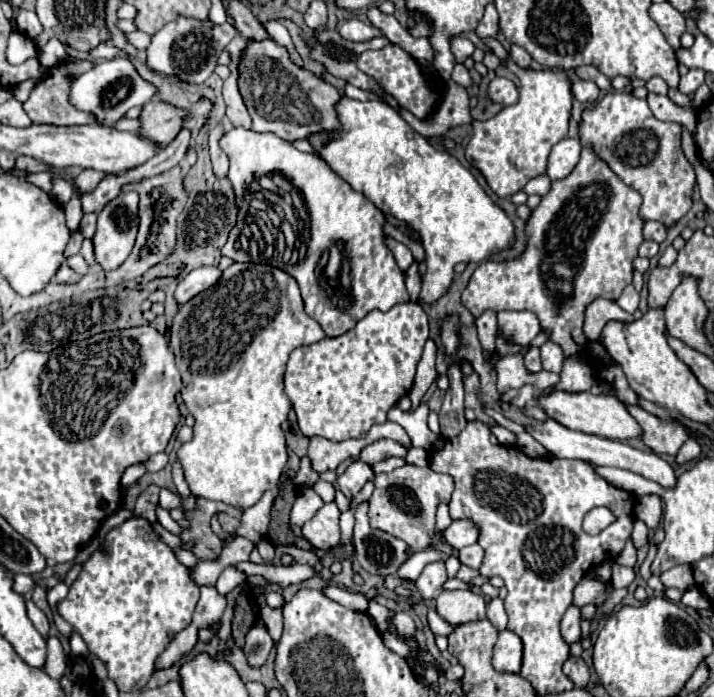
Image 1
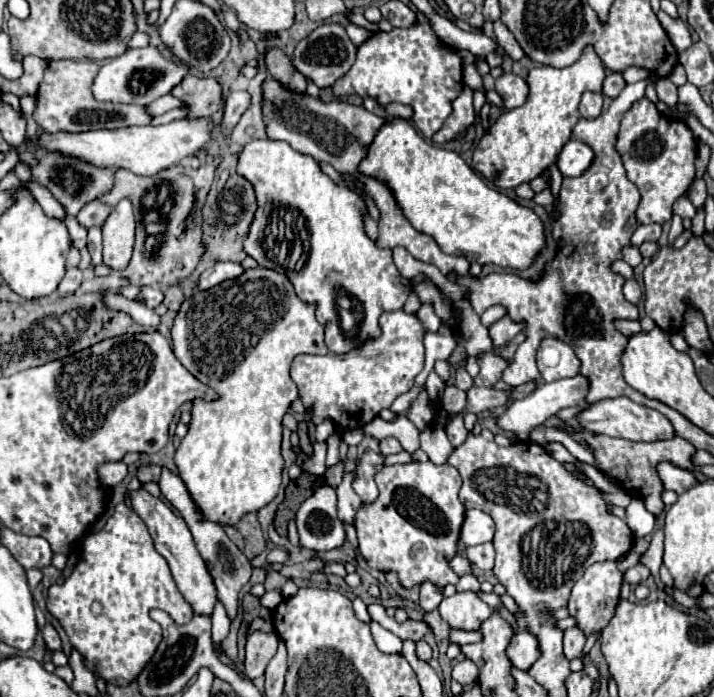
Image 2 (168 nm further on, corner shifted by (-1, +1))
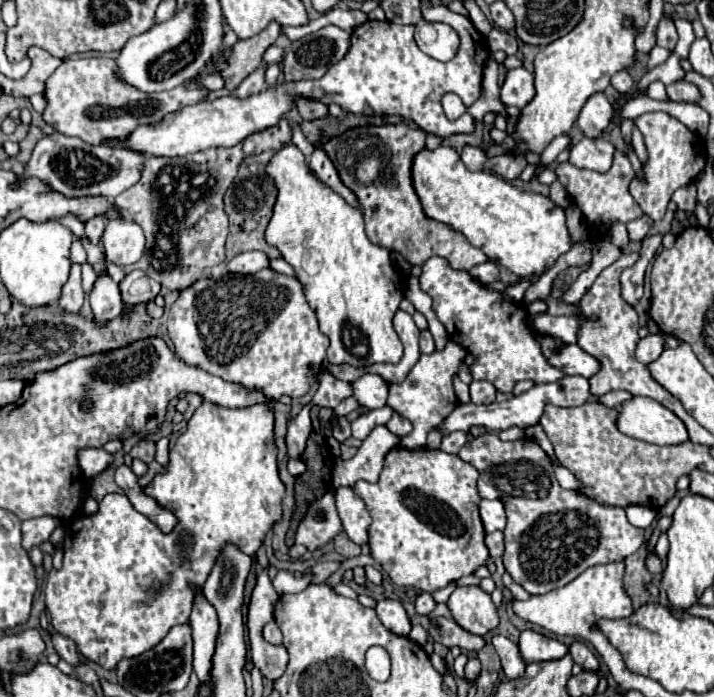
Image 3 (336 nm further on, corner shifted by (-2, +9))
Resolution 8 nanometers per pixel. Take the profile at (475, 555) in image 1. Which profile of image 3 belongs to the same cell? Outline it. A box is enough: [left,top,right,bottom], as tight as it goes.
[486,531,504,557]

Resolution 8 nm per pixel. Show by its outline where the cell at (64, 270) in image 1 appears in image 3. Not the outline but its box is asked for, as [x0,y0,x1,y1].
[60,265,84,313]

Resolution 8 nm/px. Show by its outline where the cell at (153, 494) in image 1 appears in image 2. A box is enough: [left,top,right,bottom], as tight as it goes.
[137,465,161,485]

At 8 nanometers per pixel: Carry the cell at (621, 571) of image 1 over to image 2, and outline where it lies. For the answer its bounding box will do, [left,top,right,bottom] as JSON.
[623,563,649,585]

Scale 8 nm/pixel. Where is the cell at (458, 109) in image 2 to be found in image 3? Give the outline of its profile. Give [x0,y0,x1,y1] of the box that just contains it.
[322,123,488,269]

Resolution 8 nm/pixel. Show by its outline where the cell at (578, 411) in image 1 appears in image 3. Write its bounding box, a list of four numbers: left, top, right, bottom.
[618,397,690,445]

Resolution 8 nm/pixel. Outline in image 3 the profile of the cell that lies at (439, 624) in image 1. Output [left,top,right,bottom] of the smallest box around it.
[492,635,526,679]

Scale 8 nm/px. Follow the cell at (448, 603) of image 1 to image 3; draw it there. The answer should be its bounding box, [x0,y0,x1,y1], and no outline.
[448,587,498,637]

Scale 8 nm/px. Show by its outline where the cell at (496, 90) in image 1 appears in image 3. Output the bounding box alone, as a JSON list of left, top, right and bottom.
[502,67,534,107]

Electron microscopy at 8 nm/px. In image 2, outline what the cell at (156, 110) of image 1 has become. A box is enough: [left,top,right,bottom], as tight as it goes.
[171,77,223,119]

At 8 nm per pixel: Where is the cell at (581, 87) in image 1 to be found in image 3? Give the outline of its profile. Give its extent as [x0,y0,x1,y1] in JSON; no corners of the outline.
[576,93,614,139]

